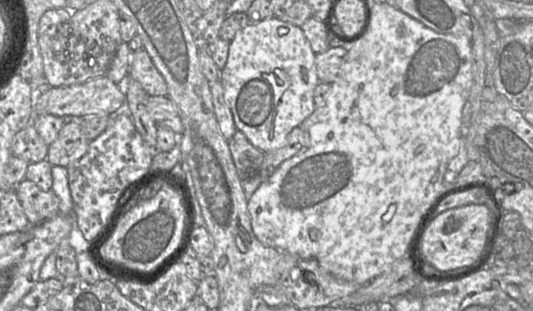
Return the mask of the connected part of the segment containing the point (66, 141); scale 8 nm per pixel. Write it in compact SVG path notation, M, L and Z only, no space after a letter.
M75 119L64 124L56 140L49 145L46 160L52 166L67 168L85 155L90 142L83 135L80 124Z

